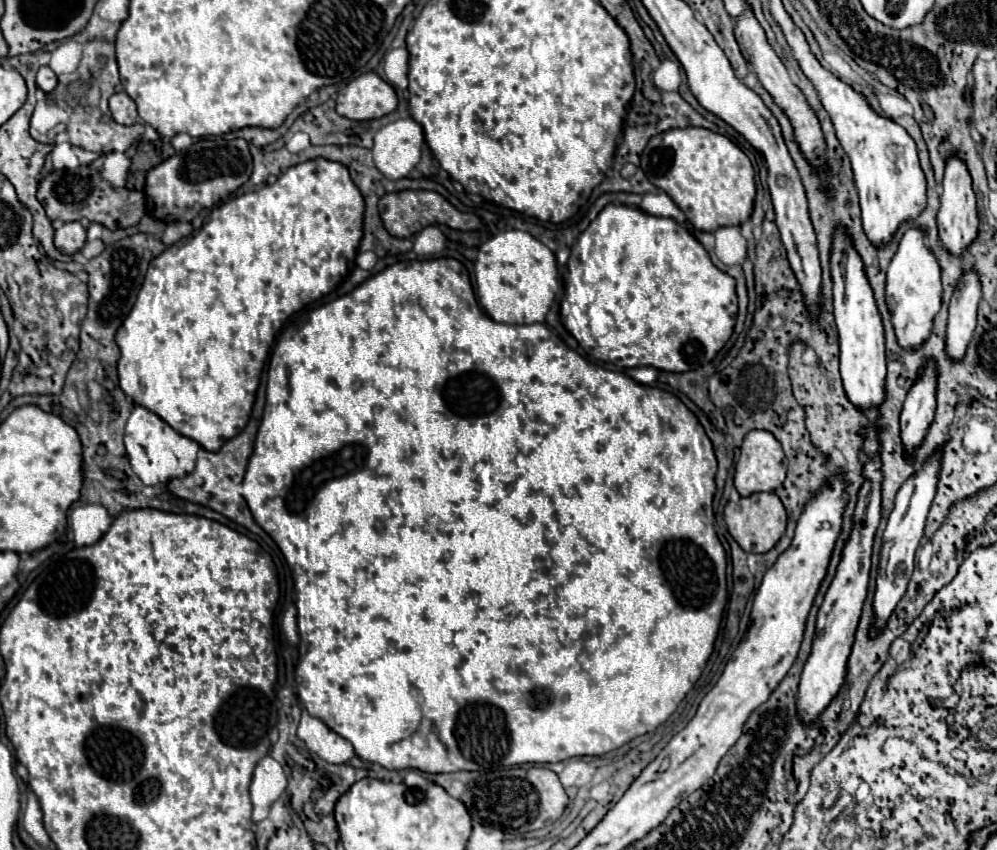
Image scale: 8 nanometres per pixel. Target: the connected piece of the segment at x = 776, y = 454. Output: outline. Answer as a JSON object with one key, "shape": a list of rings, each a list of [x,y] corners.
{"shape":[[[751,431],[741,443],[741,457],[735,465],[735,487],[741,497],[749,497],[757,491],[775,491],[785,481],[787,463],[779,441],[769,431]]]}

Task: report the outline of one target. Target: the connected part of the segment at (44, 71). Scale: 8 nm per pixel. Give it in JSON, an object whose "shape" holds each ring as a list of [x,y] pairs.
{"shape":[[[41,67],[39,71],[37,71],[37,87],[41,89],[41,91],[45,91],[45,93],[51,93],[55,87],[57,87],[57,75],[53,73],[53,69],[51,67]]]}

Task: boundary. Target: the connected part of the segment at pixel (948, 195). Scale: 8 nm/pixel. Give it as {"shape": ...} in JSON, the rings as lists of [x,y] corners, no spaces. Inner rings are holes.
{"shape":[[[949,157],[945,163],[945,177],[943,177],[943,193],[941,193],[941,209],[937,213],[937,227],[943,245],[961,255],[965,247],[977,237],[977,209],[975,209],[975,193],[971,187],[971,175],[963,159]]]}

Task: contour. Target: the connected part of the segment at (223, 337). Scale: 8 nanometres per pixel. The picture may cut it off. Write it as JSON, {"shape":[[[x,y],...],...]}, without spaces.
{"shape":[[[323,157],[293,165],[285,173],[281,173],[273,185],[265,185],[259,191],[247,192],[233,197],[227,203],[215,207],[211,211],[209,219],[205,221],[205,225],[193,237],[189,237],[185,245],[181,245],[181,247],[171,245],[159,257],[155,257],[151,261],[149,271],[147,271],[145,281],[143,281],[143,287],[137,295],[137,301],[135,301],[131,313],[127,315],[127,319],[123,321],[123,325],[119,327],[117,337],[115,337],[119,351],[121,351],[119,367],[117,367],[121,389],[137,405],[151,409],[155,415],[159,415],[163,421],[167,421],[177,433],[191,437],[207,451],[219,451],[227,439],[235,437],[237,433],[241,433],[245,429],[249,415],[251,415],[251,407],[255,401],[255,393],[259,387],[265,359],[267,359],[269,349],[271,349],[279,329],[283,327],[283,323],[293,313],[303,309],[305,305],[327,295],[347,275],[349,263],[355,259],[359,241],[363,237],[363,211],[365,211],[365,201],[363,201],[363,195],[359,193],[357,185],[351,181],[349,169],[343,163],[333,163],[333,161],[327,161]]]}

